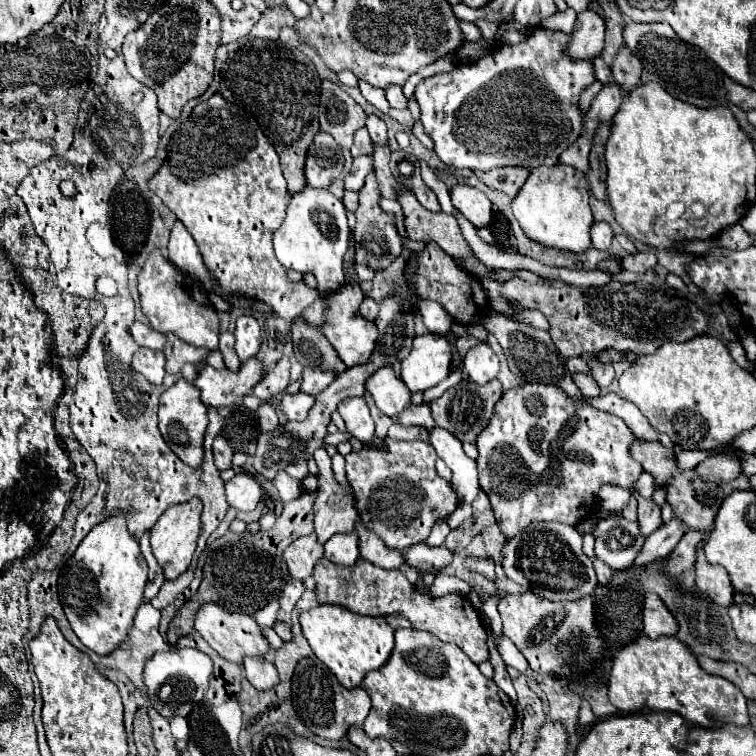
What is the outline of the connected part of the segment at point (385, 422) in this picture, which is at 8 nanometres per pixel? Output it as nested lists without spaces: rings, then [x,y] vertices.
[[[367,400],[367,404],[369,404],[369,408],[371,408],[371,416],[373,416],[375,426],[377,426],[377,436],[379,436],[379,438],[385,438],[385,436],[387,436],[389,426],[393,424],[393,420],[391,420],[389,416],[385,416],[383,412],[379,412],[379,410],[377,410],[377,406],[375,406],[371,400]]]

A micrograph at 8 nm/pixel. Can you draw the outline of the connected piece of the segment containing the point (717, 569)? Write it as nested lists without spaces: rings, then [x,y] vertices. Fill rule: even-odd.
[[[703,546],[697,548],[697,588],[721,606],[733,604],[733,586],[729,574],[721,566],[711,566],[703,556]]]

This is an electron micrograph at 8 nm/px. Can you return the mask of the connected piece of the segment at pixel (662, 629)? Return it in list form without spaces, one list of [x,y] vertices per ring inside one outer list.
[[[645,594],[643,630],[651,640],[657,640],[659,636],[675,636],[677,634],[677,622],[673,620],[673,616],[665,608],[665,604],[661,604],[661,598],[657,594]]]

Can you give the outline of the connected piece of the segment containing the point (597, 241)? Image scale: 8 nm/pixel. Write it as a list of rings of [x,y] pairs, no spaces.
[[[595,222],[591,226],[591,244],[597,250],[609,250],[613,240],[613,230],[607,222]]]

